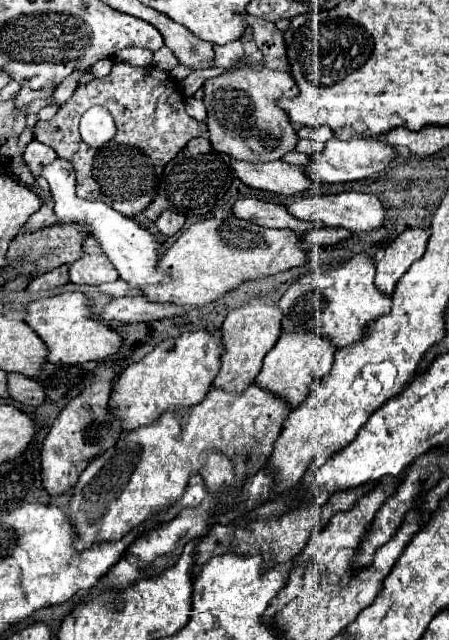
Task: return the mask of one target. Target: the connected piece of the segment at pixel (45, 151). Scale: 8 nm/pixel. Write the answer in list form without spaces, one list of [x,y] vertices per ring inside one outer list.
[[[32,140],[32,142],[26,146],[26,150],[24,150],[24,160],[26,160],[26,164],[32,168],[32,172],[36,174],[36,172],[40,172],[46,164],[50,164],[50,162],[56,160],[56,152],[54,152],[50,146],[46,146],[46,144],[38,142],[38,140]]]

